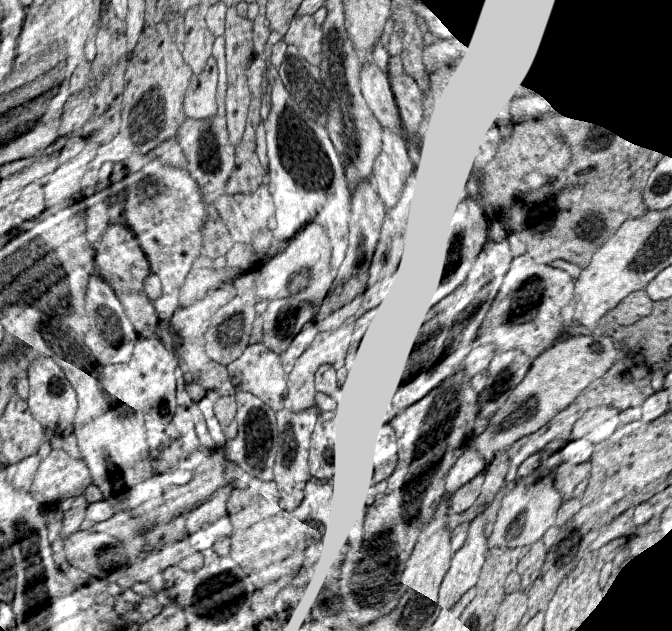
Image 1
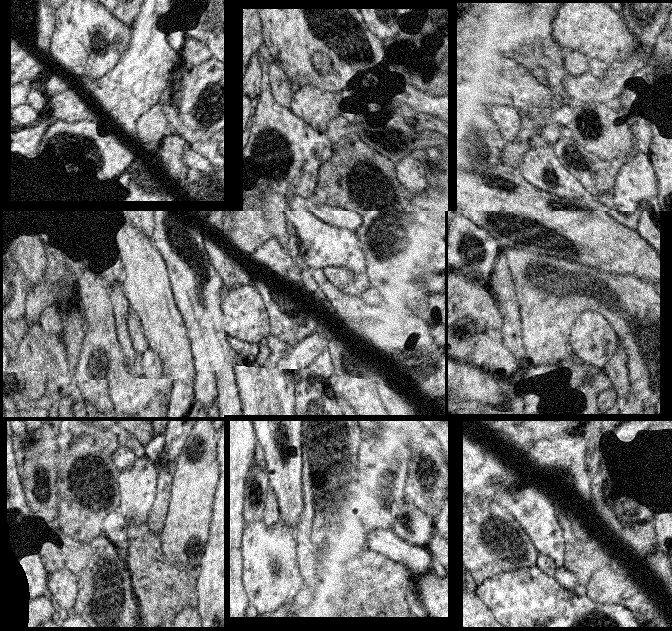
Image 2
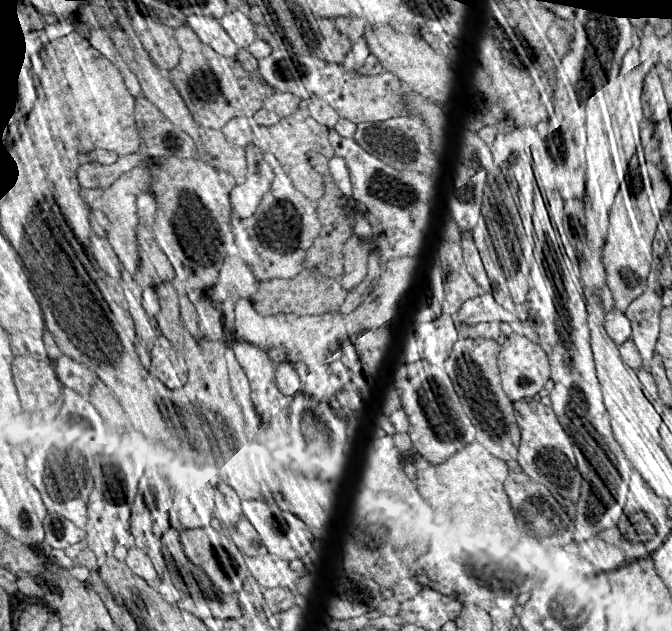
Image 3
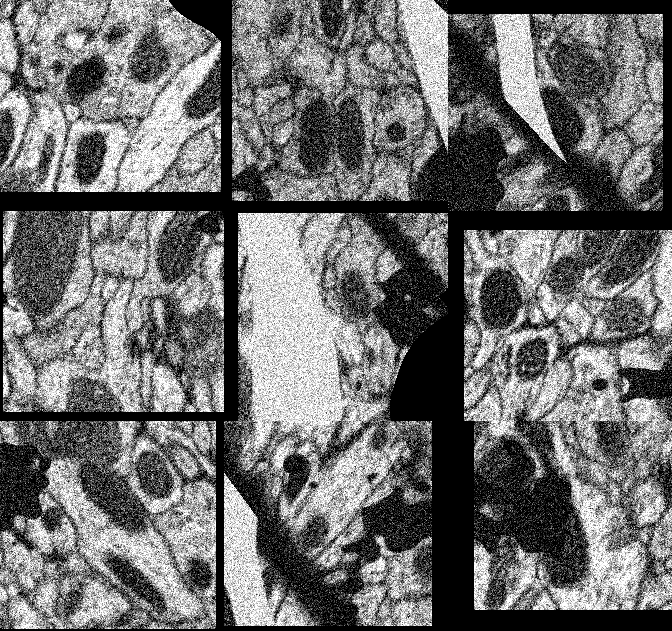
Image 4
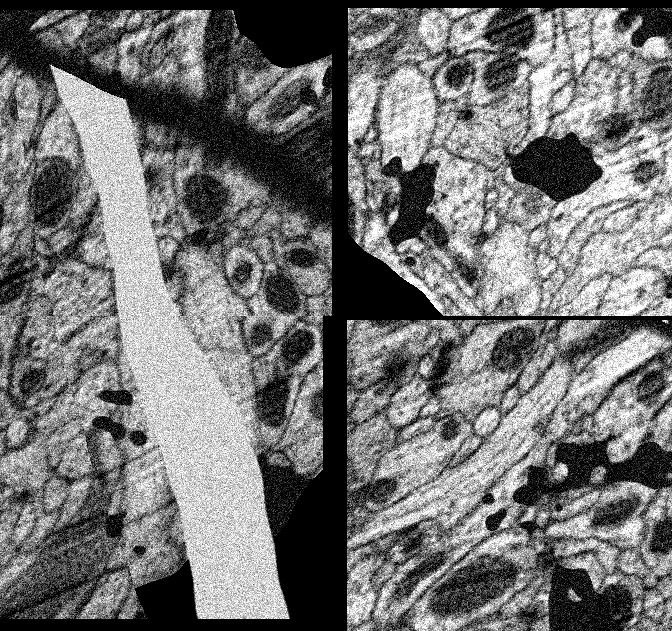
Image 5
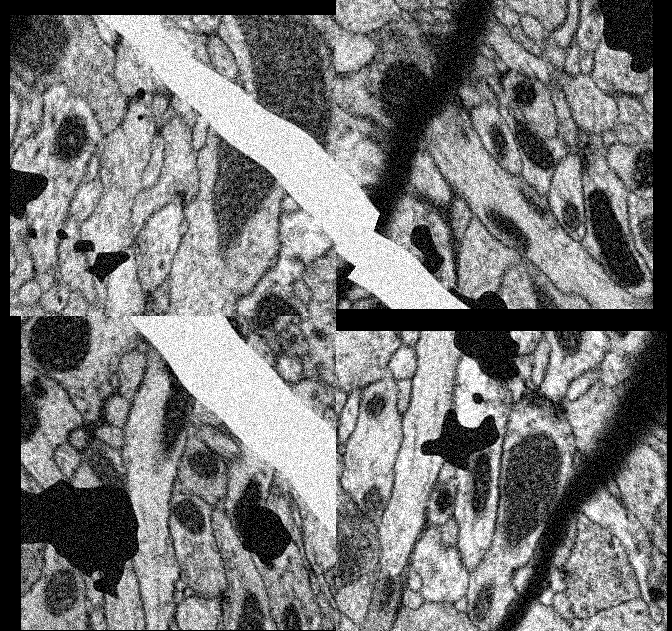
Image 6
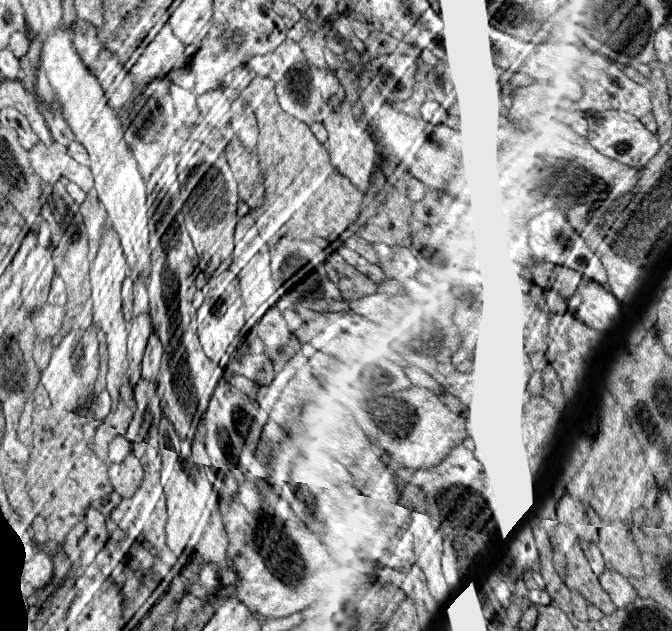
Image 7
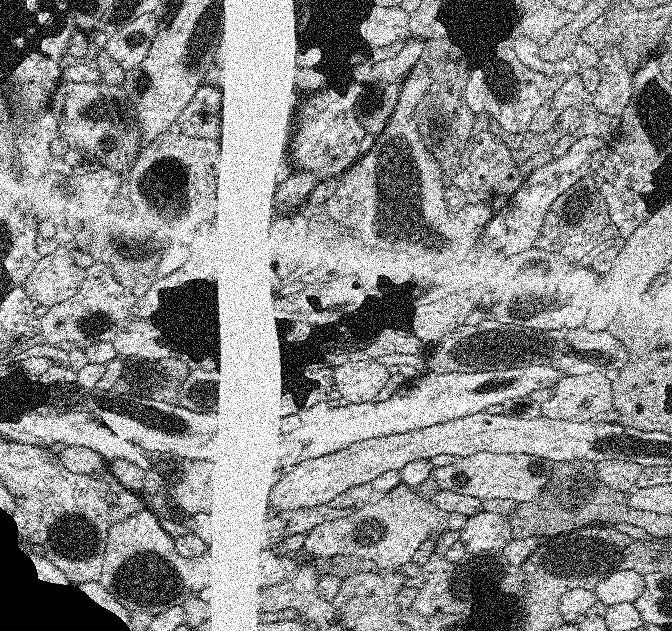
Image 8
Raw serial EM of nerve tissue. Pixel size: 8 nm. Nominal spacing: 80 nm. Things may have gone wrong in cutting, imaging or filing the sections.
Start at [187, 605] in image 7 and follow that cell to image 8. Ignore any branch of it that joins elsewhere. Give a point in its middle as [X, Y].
[621, 474]

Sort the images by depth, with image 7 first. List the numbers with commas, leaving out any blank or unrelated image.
7, 1, 4, 3, 2, 8, 6, 5

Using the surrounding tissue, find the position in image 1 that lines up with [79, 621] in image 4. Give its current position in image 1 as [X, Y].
[47, 488]

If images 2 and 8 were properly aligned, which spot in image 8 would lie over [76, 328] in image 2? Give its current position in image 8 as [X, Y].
[336, 565]

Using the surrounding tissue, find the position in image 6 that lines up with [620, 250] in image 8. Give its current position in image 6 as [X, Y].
[558, 619]

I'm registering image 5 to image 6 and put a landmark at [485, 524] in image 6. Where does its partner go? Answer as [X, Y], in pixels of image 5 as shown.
[419, 582]

